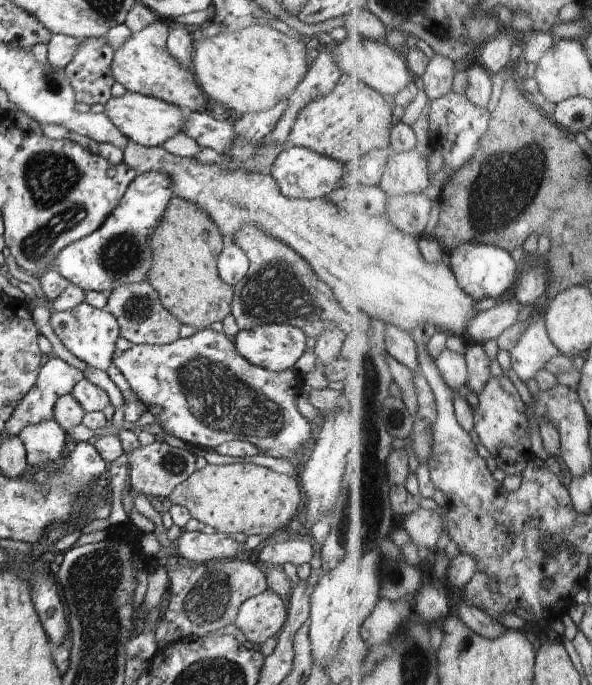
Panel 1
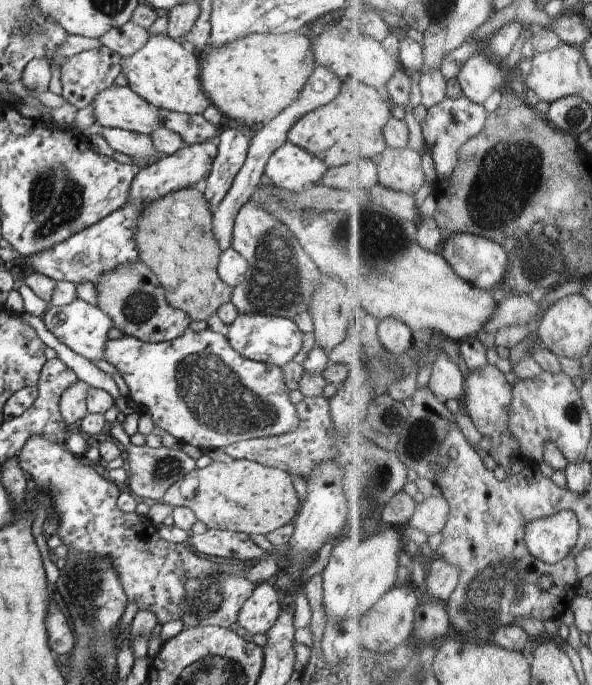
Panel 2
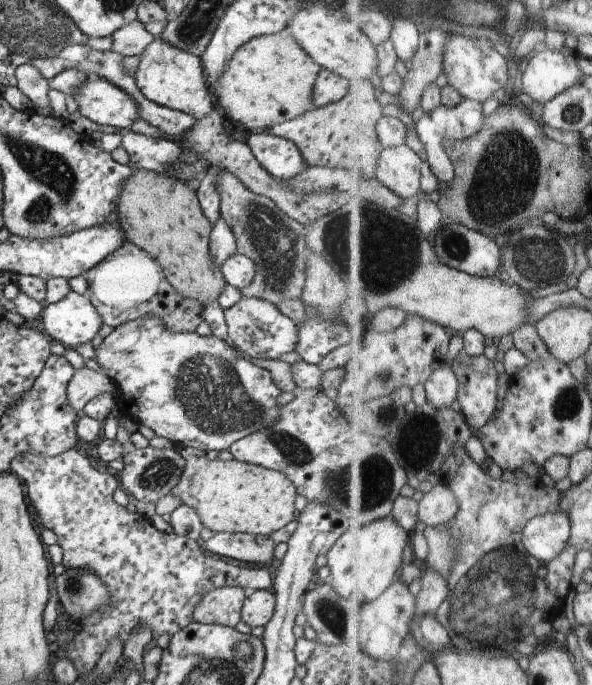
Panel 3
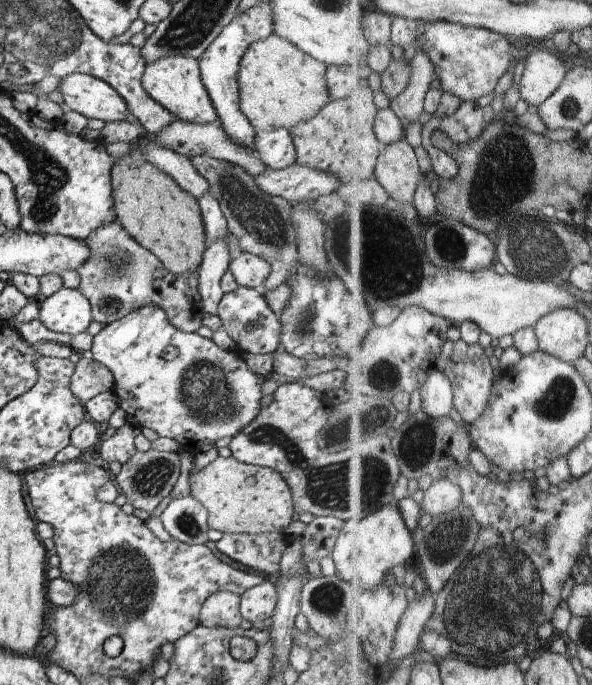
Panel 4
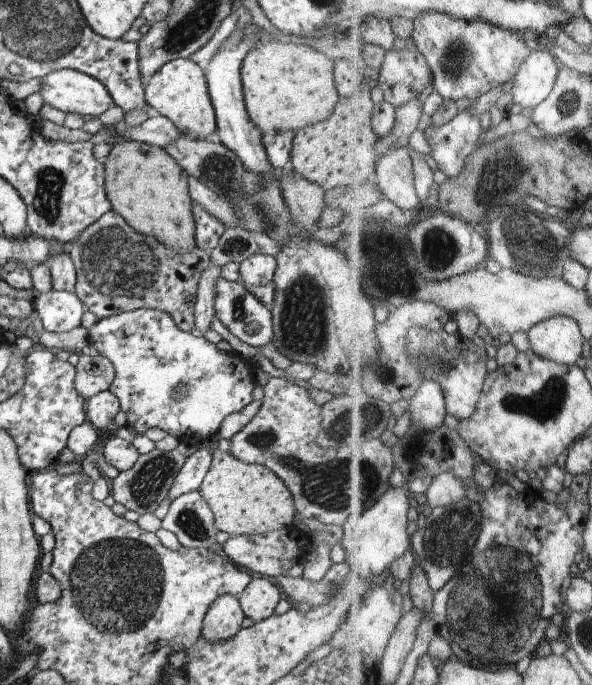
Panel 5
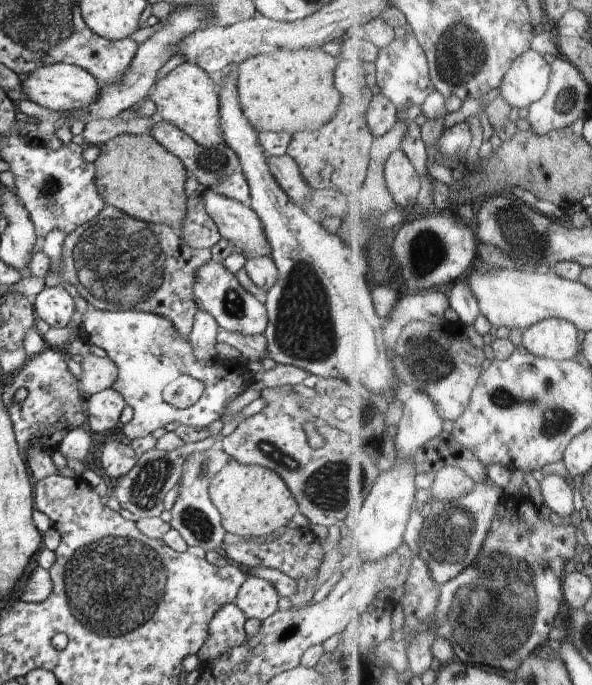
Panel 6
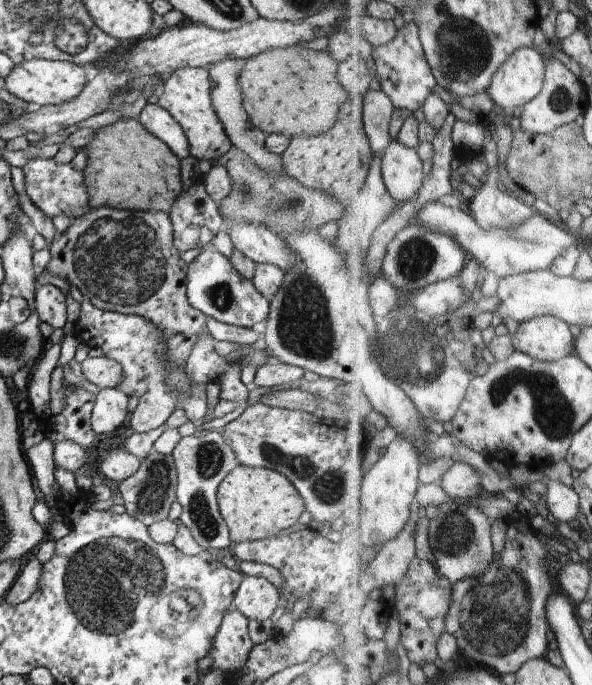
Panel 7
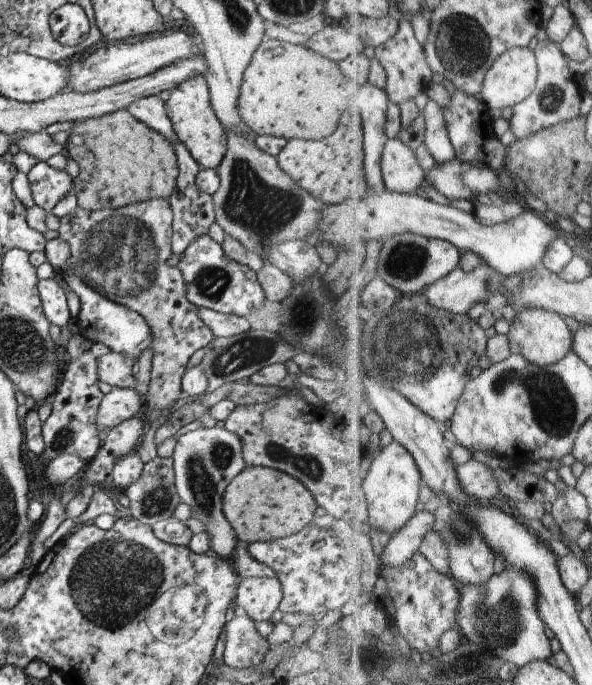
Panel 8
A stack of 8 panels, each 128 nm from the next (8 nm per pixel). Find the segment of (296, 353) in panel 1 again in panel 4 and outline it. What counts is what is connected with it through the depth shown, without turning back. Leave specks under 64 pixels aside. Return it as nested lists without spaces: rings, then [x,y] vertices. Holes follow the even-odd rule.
[[[238,285],[234,291],[223,293],[216,314],[223,322],[224,330],[236,342],[237,350],[241,353],[268,354],[281,346],[280,330],[282,324],[280,324],[280,319],[275,312],[272,312],[265,296],[257,289]]]

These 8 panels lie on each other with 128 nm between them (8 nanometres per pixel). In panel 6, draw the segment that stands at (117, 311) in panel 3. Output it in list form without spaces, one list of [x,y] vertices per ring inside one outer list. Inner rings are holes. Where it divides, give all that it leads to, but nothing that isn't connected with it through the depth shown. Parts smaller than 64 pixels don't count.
[[[117,207],[105,208],[87,224],[66,235],[60,272],[65,282],[76,287],[78,296],[98,311],[143,311],[155,313],[170,320],[178,336],[189,338],[197,306],[192,294],[196,270],[211,260],[209,249],[188,248],[168,224],[155,224],[127,216]]]

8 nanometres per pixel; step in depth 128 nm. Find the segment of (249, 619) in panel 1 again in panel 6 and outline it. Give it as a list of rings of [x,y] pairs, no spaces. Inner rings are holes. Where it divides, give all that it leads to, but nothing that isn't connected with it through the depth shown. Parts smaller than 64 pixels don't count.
[[[248,575],[244,584],[238,590],[234,604],[248,618],[256,620],[266,620],[278,609],[280,597],[272,583],[263,578]]]

